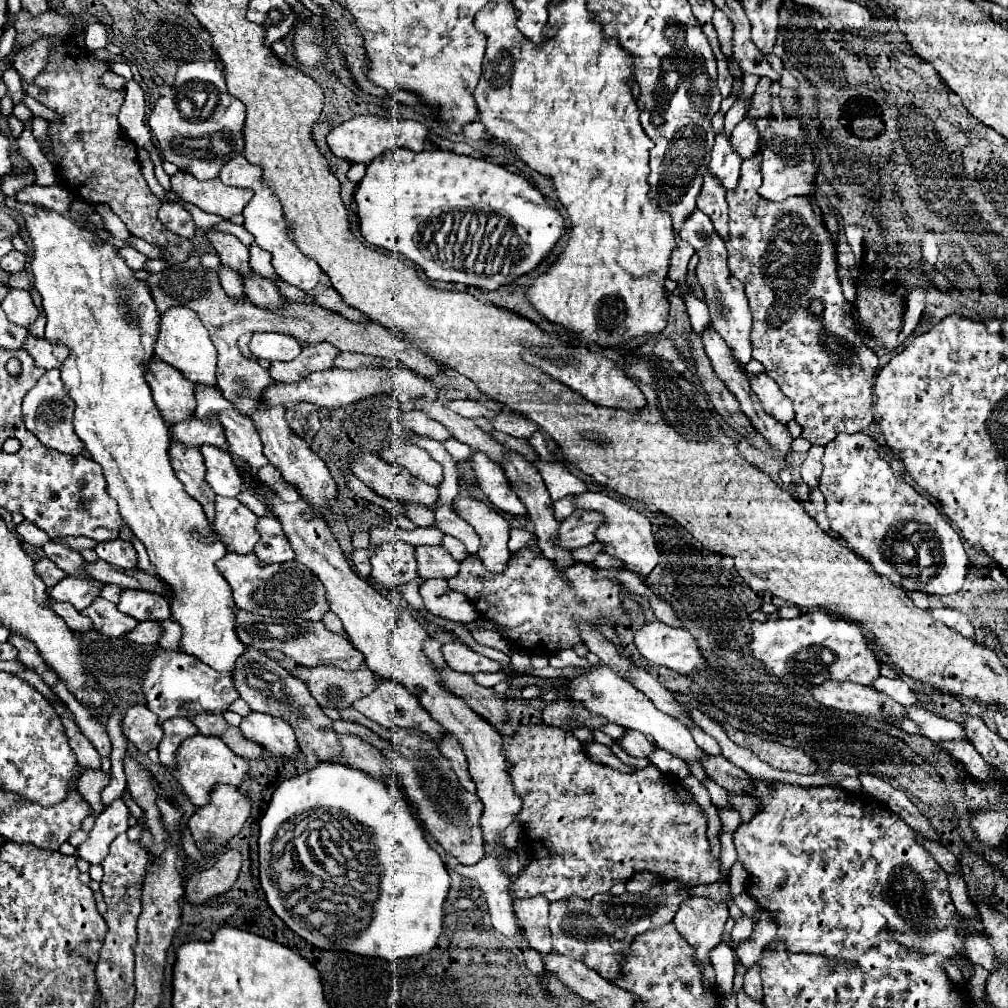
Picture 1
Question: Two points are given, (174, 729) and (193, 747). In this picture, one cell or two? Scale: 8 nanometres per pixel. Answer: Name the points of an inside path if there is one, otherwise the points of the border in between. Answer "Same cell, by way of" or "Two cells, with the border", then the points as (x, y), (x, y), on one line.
Two cells, with the border (172, 771), (177, 768), (176, 754), (183, 741), (198, 734)

